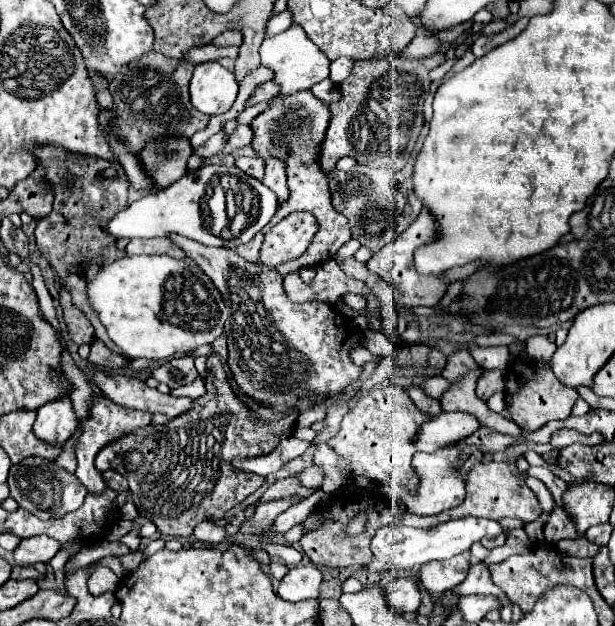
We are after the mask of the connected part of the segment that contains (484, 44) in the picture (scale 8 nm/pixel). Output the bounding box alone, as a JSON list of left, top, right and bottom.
[472,17,528,57]

